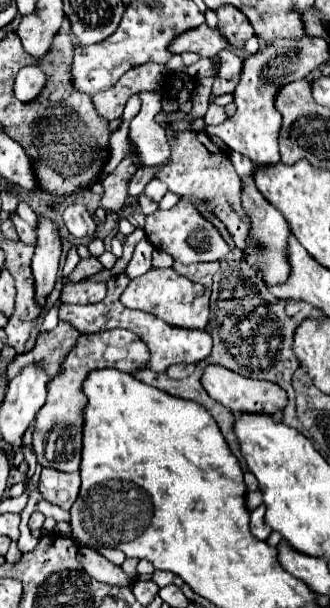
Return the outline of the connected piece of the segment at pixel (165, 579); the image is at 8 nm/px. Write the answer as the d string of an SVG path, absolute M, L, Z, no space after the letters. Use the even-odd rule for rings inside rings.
M154 571L154 573L152 573L152 581L154 581L158 587L166 587L166 585L170 585L170 583L176 583L178 587L184 585L184 581L182 581L180 577L174 577L174 575L168 573L168 571Z

